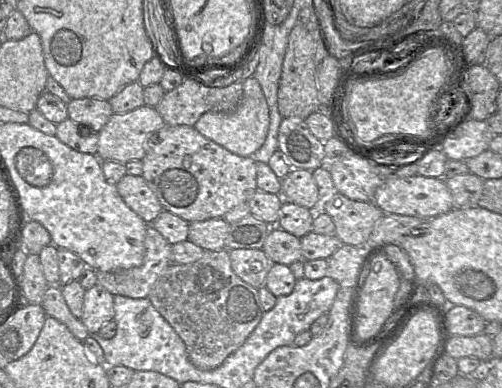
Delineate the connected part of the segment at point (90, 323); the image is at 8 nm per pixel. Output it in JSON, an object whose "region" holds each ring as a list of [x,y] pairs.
{"region":[[[99,284],[85,291],[80,320],[89,334],[99,332],[105,323],[114,319],[114,315],[114,295],[112,293]]]}

